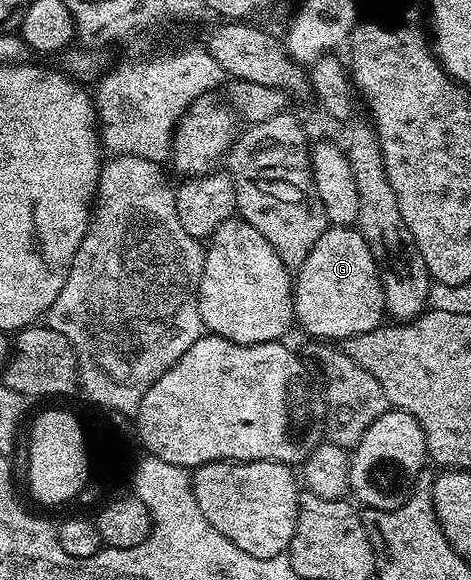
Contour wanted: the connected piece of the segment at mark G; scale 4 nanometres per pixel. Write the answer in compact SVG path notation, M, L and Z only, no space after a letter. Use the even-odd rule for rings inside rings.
M337 225L325 230L321 239L317 239L313 251L309 251L309 259L305 259L305 263L301 263L301 267L294 274L293 292L298 328L303 328L311 337L319 337L315 339L330 339L332 342L339 343L353 335L378 329L384 324L383 288L377 263L369 251L369 243L365 243L358 228Z

